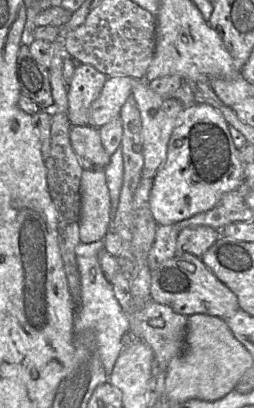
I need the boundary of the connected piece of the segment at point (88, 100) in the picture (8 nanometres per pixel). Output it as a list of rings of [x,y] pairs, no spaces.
[[[80,64],[68,86],[67,116],[72,126],[89,126],[89,111],[100,96],[107,76],[93,66]]]

